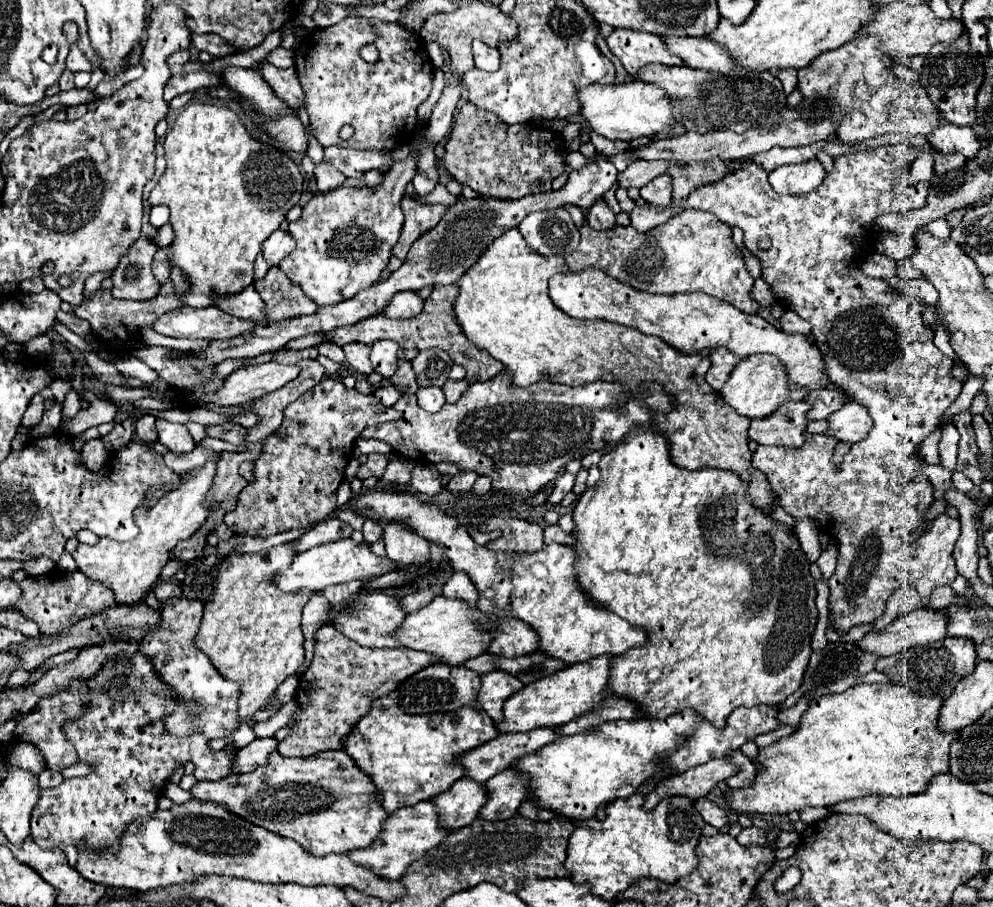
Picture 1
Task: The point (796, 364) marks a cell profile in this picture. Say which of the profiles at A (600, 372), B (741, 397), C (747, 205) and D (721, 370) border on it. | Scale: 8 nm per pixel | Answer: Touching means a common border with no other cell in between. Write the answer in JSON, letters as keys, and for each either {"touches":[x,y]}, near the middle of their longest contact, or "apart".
{"A":{"touches":[613,321]},"B":{"touches":[778,359]},"C":{"touches":[823,363]},"D":{"touches":[729,350]}}

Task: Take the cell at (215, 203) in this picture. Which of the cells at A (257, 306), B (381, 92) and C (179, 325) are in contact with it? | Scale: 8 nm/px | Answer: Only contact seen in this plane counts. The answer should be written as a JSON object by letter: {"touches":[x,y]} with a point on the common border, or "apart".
{"A":{"touches":[228,294]},"B":"apart","C":{"touches":[198,307]}}

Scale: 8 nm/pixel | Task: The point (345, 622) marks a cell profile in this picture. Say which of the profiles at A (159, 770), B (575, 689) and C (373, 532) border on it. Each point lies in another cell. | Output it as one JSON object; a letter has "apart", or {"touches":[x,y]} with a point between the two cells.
{"A":"apart","B":"apart","C":"apart"}

